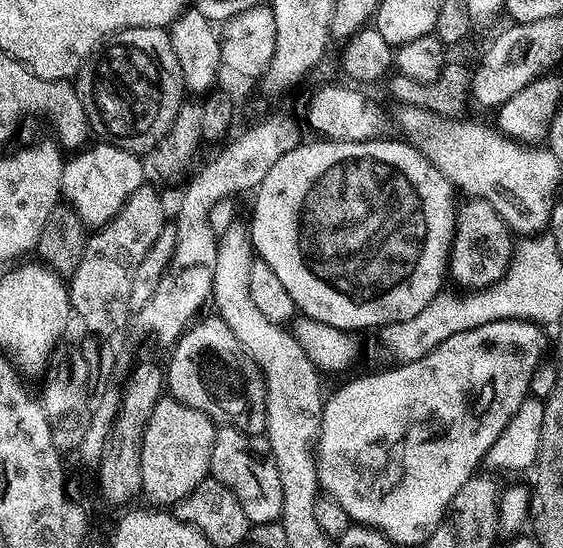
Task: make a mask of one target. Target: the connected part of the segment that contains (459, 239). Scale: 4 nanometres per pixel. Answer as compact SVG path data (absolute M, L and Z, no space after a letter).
M467 201L460 206L455 221L455 234L451 240L449 275L463 289L479 289L496 283L507 269L513 250L513 235L501 221L499 214L488 203Z

